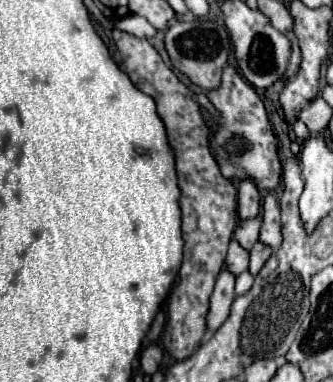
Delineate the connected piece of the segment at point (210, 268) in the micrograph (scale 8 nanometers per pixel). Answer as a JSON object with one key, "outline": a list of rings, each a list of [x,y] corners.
{"outline":[[[119,29],[113,31],[113,39],[123,57],[123,69],[131,81],[157,103],[157,113],[167,127],[169,143],[175,151],[177,177],[181,187],[181,213],[183,213],[183,263],[179,281],[167,299],[167,323],[161,337],[163,349],[177,361],[187,359],[203,341],[207,331],[209,299],[217,281],[217,275],[225,263],[227,247],[233,237],[237,215],[237,187],[231,179],[223,177],[215,157],[209,151],[209,125],[201,113],[199,103],[193,99],[193,91],[179,81],[179,77],[163,63],[159,51],[139,37],[131,37]]]}

